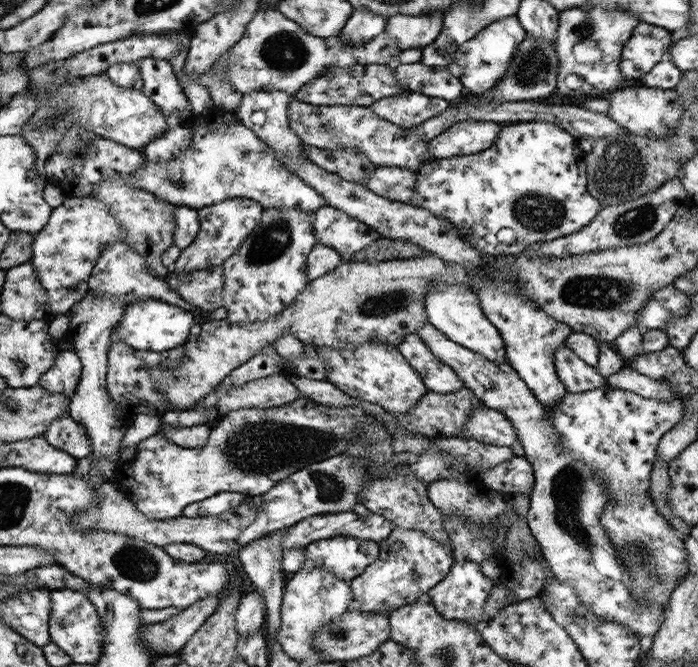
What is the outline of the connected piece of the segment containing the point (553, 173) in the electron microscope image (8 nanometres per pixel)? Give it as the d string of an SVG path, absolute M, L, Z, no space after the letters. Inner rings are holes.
M546 121L524 122L514 124L503 124L501 133L498 133L498 139L494 146L487 148L485 151L464 155L454 156L444 159L433 159L424 163L417 171L417 184L414 190L414 197L411 198L411 205L416 208L422 208L432 217L438 217L445 221L450 221L454 231L458 231L463 237L466 237L472 246L486 254L506 256L521 254L526 248L532 246L535 242L541 240L551 241L560 237L570 236L571 233L582 230L591 220L598 215L602 209L600 202L588 193L587 189L587 172L585 169L585 152L578 147L579 140L570 135L566 130L562 130L557 124L550 124ZM502 228L510 228L516 234L516 241L510 246L500 246L497 244L495 235Z

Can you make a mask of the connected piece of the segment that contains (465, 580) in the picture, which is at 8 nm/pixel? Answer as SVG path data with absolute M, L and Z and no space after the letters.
M458 559L456 564L452 564L450 574L440 584L436 584L436 587L427 592L430 601L432 601L431 605L434 605L436 611L448 620L484 620L486 618L486 609L484 609L486 600L498 582L484 577L482 571L481 564Z

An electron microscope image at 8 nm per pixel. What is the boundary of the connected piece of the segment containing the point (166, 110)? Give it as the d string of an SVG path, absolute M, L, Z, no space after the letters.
M146 58L142 60L141 70L142 78L145 80L141 92L160 106L161 112L170 122L186 124L184 121L177 120L182 119L181 114L190 106L190 102L169 61Z

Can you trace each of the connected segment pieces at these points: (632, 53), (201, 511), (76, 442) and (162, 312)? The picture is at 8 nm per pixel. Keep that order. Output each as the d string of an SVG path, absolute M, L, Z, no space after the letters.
M640 21L621 50L622 76L626 79L641 79L658 65L658 61L667 57L671 40L668 29Z
M219 492L209 499L194 502L186 506L182 516L188 518L216 516L232 511L234 507L240 506L248 496L240 492Z
M68 410L62 418L49 425L49 430L45 432L43 437L51 445L68 452L70 456L76 456L79 460L88 457L92 452L86 429L72 420Z
M148 298L130 303L125 308L125 315L118 323L118 340L138 351L167 352L184 346L193 328L195 315L186 309L166 304L166 301Z

